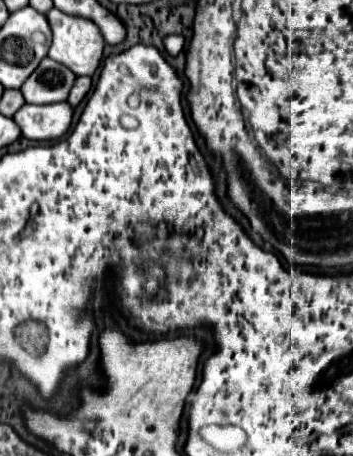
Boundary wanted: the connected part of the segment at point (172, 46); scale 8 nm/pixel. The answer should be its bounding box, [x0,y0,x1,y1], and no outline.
[165,34,183,55]

